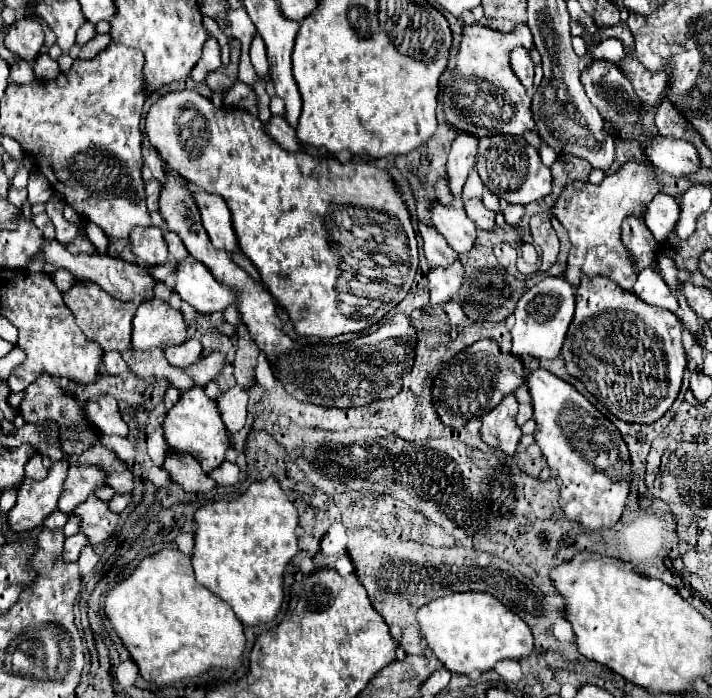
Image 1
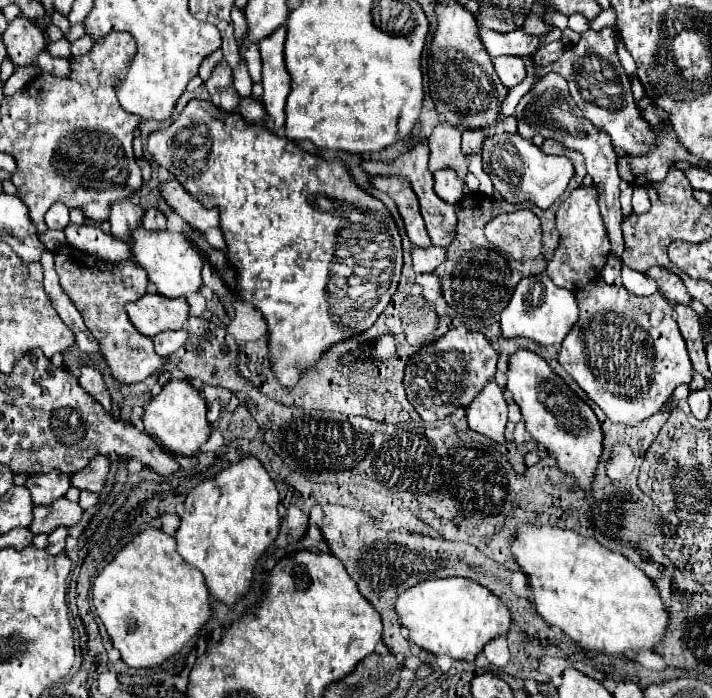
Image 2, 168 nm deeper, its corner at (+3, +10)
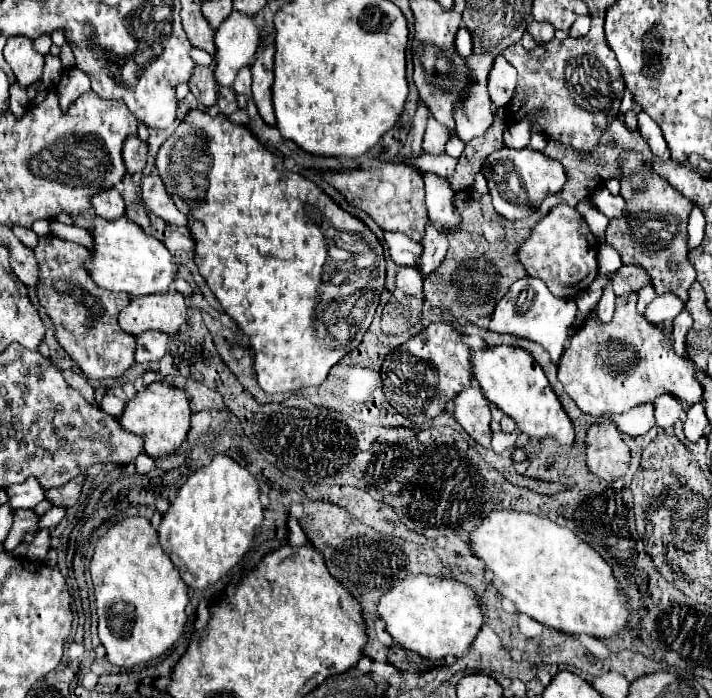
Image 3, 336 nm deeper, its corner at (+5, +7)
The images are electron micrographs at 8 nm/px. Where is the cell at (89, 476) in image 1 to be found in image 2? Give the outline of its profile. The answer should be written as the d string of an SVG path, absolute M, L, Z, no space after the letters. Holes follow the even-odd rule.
M57 470L47 472L47 474L35 474L27 478L25 488L31 492L31 500L35 506L47 506L53 504L57 498L65 496L69 490L69 476L59 474Z

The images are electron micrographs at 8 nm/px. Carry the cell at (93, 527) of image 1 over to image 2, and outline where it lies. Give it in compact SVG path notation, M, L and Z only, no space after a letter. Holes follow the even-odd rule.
M65 496L55 500L51 506L35 506L33 508L33 520L29 524L29 530L33 536L37 534L49 534L57 526L75 526L81 520L83 510L79 504L69 502Z

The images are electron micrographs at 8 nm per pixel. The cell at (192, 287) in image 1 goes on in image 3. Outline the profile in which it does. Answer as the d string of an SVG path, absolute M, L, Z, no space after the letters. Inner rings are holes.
M127 217L115 221L95 219L93 227L93 261L89 263L89 273L97 285L109 291L127 291L133 297L167 293L171 283L179 275L179 265L173 261L173 255L159 239L147 235L139 225L129 221Z

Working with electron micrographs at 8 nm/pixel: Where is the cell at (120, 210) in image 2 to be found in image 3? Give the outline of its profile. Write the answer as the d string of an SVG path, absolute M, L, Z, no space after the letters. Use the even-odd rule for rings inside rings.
M107 189L105 193L99 193L97 197L93 197L91 205L95 213L105 221L113 221L125 215L125 201L117 189Z

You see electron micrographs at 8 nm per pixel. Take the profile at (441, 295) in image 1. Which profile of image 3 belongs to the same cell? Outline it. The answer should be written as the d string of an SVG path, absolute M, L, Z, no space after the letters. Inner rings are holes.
M385 233L385 243L389 247L391 259L401 267L415 267L419 269L419 257L421 257L421 245L411 241L403 233Z

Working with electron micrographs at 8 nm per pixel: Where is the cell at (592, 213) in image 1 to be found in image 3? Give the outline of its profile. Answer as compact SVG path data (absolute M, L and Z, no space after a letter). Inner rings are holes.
M571 205L553 207L531 231L531 237L521 245L519 259L531 277L547 283L549 291L557 297L577 297L599 275L597 265L597 237L591 233L583 215Z

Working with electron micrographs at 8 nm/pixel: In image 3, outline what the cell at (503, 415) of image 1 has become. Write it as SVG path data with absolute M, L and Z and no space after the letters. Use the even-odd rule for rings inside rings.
M465 387L453 401L453 417L485 449L491 447L491 407L481 389Z

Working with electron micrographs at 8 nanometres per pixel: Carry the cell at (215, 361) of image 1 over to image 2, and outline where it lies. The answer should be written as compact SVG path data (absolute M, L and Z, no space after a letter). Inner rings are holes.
M61 246L55 250L55 270L59 274L59 284L79 310L85 326L99 342L101 356L107 360L111 376L121 384L143 382L165 366L165 358L159 358L153 350L151 338L139 334L125 314L125 304L135 302L145 294L147 274L133 266L129 260L109 264L75 250L73 246Z

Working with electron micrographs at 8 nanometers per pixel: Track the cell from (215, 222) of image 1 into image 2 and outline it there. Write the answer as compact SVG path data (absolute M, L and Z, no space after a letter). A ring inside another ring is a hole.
M175 178L159 184L159 190L161 190L161 198L167 202L167 206L175 214L179 214L191 228L195 228L199 232L203 232L207 228L219 228L219 212L199 206L199 202L191 194L187 194Z

